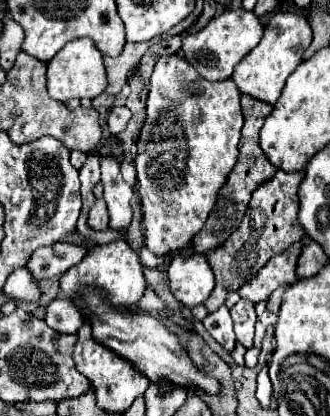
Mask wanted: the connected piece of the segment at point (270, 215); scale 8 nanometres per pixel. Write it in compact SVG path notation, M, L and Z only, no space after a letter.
M278 170L268 182L260 184L254 190L240 228L232 232L230 238L222 246L208 250L206 260L210 262L214 276L216 276L216 286L210 298L204 302L208 312L218 310L224 304L228 292L238 290L250 278L254 278L272 256L284 252L294 242L302 240L304 228L296 220L296 214L298 214L298 194L296 192L298 192L300 182L302 182L302 170L300 172Z

